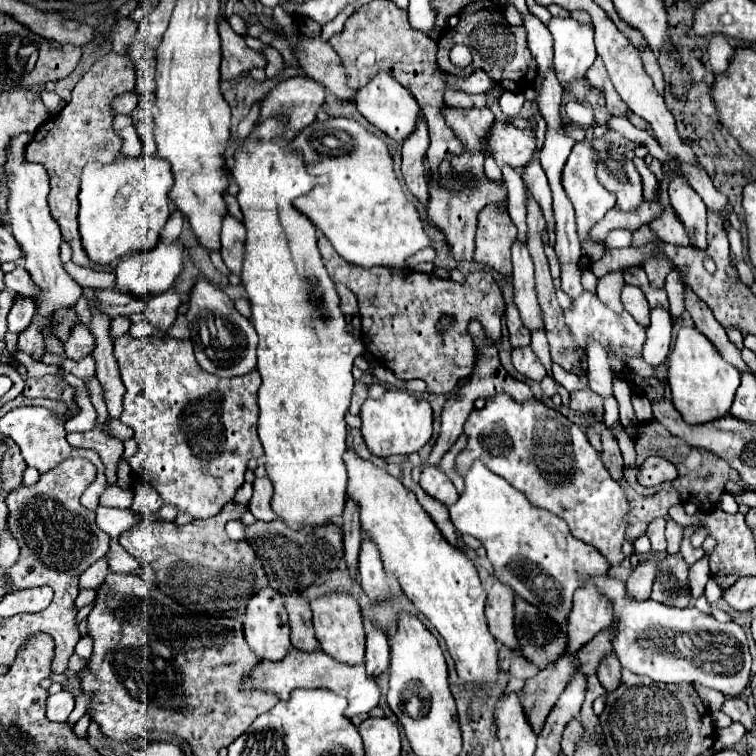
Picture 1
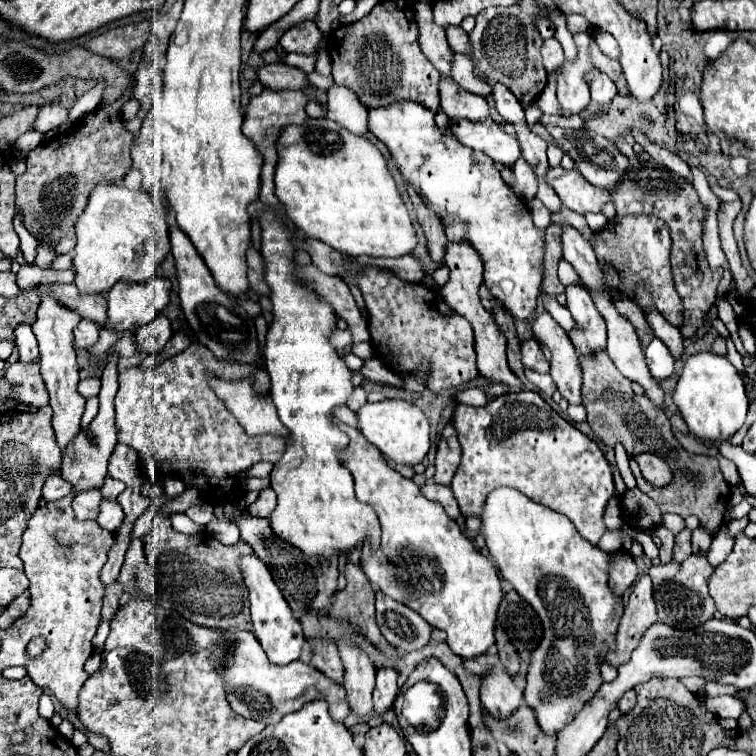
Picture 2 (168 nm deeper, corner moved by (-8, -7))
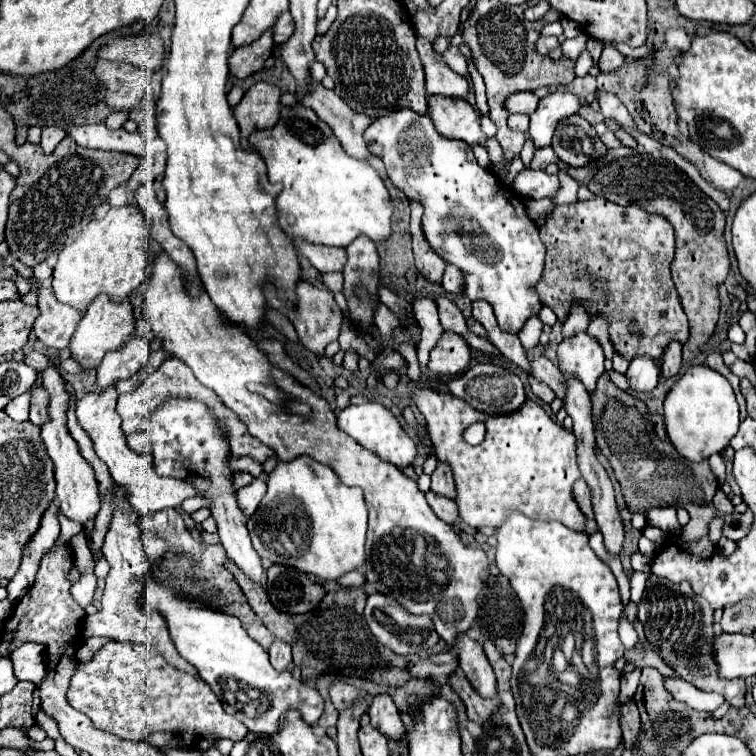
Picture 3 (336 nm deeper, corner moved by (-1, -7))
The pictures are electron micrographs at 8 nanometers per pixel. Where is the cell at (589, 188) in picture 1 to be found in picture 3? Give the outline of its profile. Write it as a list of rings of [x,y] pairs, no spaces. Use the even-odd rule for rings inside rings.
[[[521,170],[515,180],[513,180],[513,188],[521,194],[521,196],[529,196],[529,198],[553,198],[561,184],[557,176],[549,176],[543,170]]]

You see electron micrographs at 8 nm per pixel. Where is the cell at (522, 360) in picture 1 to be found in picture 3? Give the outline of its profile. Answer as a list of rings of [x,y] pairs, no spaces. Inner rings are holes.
[[[529,378],[529,386],[531,386],[533,394],[535,394],[539,400],[547,402],[547,404],[551,404],[551,400],[555,398],[553,390],[551,390],[551,388],[549,388],[545,382],[539,382],[539,380],[533,380],[533,378]]]

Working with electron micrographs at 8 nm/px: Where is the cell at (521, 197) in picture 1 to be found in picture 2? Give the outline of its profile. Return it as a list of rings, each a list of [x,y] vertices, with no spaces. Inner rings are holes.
[[[540,294],[540,300],[542,300],[546,312],[550,312],[552,318],[554,318],[564,330],[574,328],[574,324],[572,324],[572,316],[570,316],[570,312],[568,312],[564,306],[560,306],[554,298],[548,298],[548,296],[544,296],[544,294]]]

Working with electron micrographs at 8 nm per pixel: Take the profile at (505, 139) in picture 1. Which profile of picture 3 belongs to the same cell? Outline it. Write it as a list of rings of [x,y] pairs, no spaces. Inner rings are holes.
[[[429,96],[429,118],[445,138],[463,140],[471,146],[485,144],[489,140],[481,130],[481,114],[465,100]]]

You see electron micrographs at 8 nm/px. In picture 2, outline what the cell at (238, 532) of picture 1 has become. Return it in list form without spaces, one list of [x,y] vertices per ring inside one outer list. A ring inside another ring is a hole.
[[[214,518],[214,520],[206,526],[206,530],[208,530],[218,542],[222,542],[222,544],[236,544],[236,542],[240,542],[240,530],[238,530],[238,526],[236,526],[234,522]]]

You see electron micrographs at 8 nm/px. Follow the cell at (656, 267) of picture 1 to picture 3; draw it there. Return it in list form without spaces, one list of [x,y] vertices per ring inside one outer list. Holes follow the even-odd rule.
[[[595,198],[587,202],[577,202],[573,206],[557,206],[553,214],[547,216],[545,224],[539,226],[543,244],[547,246],[543,278],[537,282],[535,290],[541,298],[541,304],[549,306],[557,318],[563,322],[565,312],[569,312],[569,296],[581,288],[585,276],[585,256],[581,248],[587,248],[587,296],[593,304],[593,316],[605,314],[611,320],[611,340],[617,352],[633,360],[641,354],[653,354],[661,358],[665,346],[671,340],[685,344],[689,338],[687,316],[681,308],[679,294],[671,282],[669,264],[675,254],[673,226],[659,214],[649,214],[639,206],[619,206],[605,198]]]

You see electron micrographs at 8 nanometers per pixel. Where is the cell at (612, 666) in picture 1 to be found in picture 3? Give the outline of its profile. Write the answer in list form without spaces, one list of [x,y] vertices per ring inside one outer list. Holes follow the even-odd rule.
[[[625,702],[619,706],[621,710],[621,730],[623,730],[623,742],[625,746],[633,746],[635,740],[637,740],[637,732],[639,732],[639,726],[641,726],[641,718],[639,718],[639,712],[637,712],[637,706],[635,702]]]

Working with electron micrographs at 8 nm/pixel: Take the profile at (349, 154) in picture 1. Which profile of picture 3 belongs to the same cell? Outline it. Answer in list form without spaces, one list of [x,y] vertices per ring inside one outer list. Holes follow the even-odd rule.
[[[299,104],[283,106],[275,128],[253,132],[253,136],[249,136],[249,142],[257,148],[267,164],[269,182],[283,184],[283,190],[277,196],[277,216],[281,230],[289,238],[303,238],[311,244],[323,244],[331,248],[347,248],[361,234],[369,236],[377,246],[391,236],[393,202],[383,180],[367,160],[349,156],[333,134],[331,126],[319,120],[315,112],[309,112],[309,108],[301,108]]]

